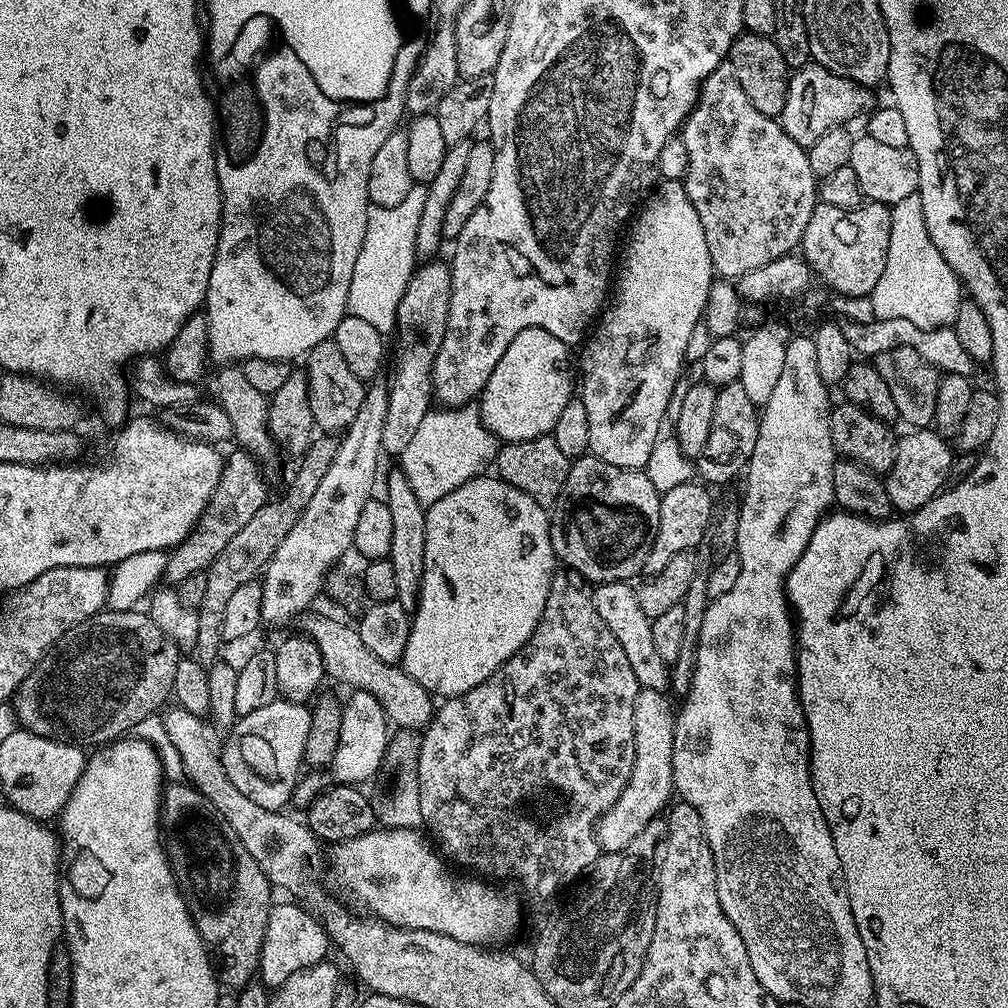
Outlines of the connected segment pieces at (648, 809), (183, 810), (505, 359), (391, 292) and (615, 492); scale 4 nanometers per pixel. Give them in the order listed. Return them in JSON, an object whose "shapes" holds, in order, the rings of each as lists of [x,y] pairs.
{"shapes":[[[[641,688],[634,702],[634,770],[622,794],[618,794],[618,802],[614,802],[614,806],[610,806],[610,810],[596,824],[596,841],[604,852],[625,848],[634,838],[638,838],[638,834],[642,834],[651,820],[657,819],[669,807],[673,799],[672,755],[676,718],[671,702],[665,693],[649,688]]],[[[174,782],[165,787],[161,797],[161,825],[164,831],[165,852],[168,853],[168,860],[180,886],[180,892],[188,904],[188,911],[194,917],[194,923],[205,941],[224,955],[226,964],[220,969],[223,987],[228,990],[245,988],[253,983],[260,970],[266,922],[274,903],[272,884],[266,878],[266,874],[262,874],[262,868],[248,853],[246,846],[242,846],[242,842],[229,829],[225,820],[213,810],[212,804],[191,785]]],[[[527,328],[522,330],[522,334],[518,334],[518,338],[514,338],[514,342],[510,342],[510,346],[506,346],[506,354],[502,354],[502,358],[498,358],[498,366],[494,366],[494,374],[490,374],[490,378],[486,382],[483,392],[478,397],[478,407],[482,422],[497,436],[501,441],[511,442],[514,440],[529,440],[530,438],[538,438],[551,434],[554,430],[554,422],[558,422],[558,417],[562,415],[562,409],[566,407],[566,402],[574,399],[574,388],[572,392],[572,368],[574,372],[574,356],[570,353],[569,345],[563,344],[558,338],[554,338],[554,334],[550,334],[541,328]]],[[[413,183],[402,202],[385,208],[376,206],[368,213],[362,250],[358,250],[354,278],[350,278],[347,315],[362,318],[368,325],[374,326],[374,330],[385,334],[391,333],[396,327],[398,302],[402,302],[402,294],[406,294],[406,286],[418,267],[418,220],[422,218],[422,206],[427,193],[425,185]]],[[[585,454],[571,461],[568,477],[550,512],[548,533],[557,561],[571,571],[582,574],[593,585],[631,581],[644,572],[644,563],[658,534],[658,510],[662,493],[650,482],[647,471],[610,466],[595,454]]]]}

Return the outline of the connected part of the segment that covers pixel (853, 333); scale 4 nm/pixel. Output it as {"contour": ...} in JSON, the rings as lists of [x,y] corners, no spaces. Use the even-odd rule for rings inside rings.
{"contour":[[[890,318],[889,320],[873,319],[872,324],[847,324],[843,325],[844,333],[849,342],[852,343],[853,349],[860,350],[864,348],[864,352],[868,358],[875,358],[880,353],[897,348],[898,346],[910,346],[910,350],[918,350],[918,354],[922,354],[922,358],[926,358],[926,362],[930,362],[941,373],[962,374],[966,377],[973,375],[972,371],[977,371],[978,365],[974,362],[974,358],[970,358],[970,354],[966,354],[966,350],[962,347],[962,342],[958,339],[958,334],[954,334],[951,326],[947,328],[923,328],[922,326],[914,326],[914,322],[906,322],[906,318]]]}

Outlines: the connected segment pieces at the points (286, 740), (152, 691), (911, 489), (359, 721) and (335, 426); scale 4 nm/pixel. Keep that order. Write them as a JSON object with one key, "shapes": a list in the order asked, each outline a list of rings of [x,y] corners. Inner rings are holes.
{"shapes":[[[[283,698],[239,717],[229,731],[230,738],[220,750],[227,777],[240,793],[258,806],[283,811],[291,803],[299,781],[300,768],[304,764],[305,743],[311,728],[311,709]]],[[[101,610],[75,624],[56,640],[47,656],[38,661],[34,670],[30,670],[27,678],[16,688],[10,707],[23,731],[63,744],[107,746],[131,733],[128,732],[131,728],[139,729],[145,721],[157,715],[156,708],[163,709],[169,703],[167,700],[173,695],[174,670],[178,670],[181,658],[181,649],[169,636],[162,634],[162,630],[158,630],[147,611]]],[[[931,427],[908,430],[904,437],[896,440],[894,460],[883,477],[883,482],[886,494],[897,513],[916,512],[922,506],[926,506],[926,502],[940,495],[942,489],[949,483],[952,452],[954,453],[953,445]]],[[[369,692],[351,693],[352,697],[342,704],[342,726],[338,738],[338,750],[330,765],[333,781],[336,784],[363,785],[363,780],[368,780],[384,764],[384,756],[388,752],[390,739],[390,721],[384,712],[384,707]]],[[[334,338],[318,342],[318,346],[310,349],[306,363],[313,425],[324,434],[343,433],[354,422],[354,418],[358,418],[358,412],[362,410],[366,391],[365,381],[360,380],[358,374],[354,374],[354,370],[350,370],[350,365],[346,358],[342,358],[342,350],[338,350],[338,342]]]]}

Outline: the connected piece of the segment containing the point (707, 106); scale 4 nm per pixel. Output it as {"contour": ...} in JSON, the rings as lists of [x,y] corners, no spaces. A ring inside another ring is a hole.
{"contour":[[[727,62],[719,64],[700,85],[700,97],[696,100],[696,105],[692,107],[692,113],[683,122],[682,139],[686,146],[686,158],[688,159],[682,183],[690,202],[694,202],[694,210],[698,210],[698,218],[702,222],[702,230],[706,234],[706,246],[717,277],[739,278],[745,276],[750,270],[765,268],[772,260],[789,255],[793,250],[801,247],[806,222],[810,222],[810,214],[818,203],[818,177],[814,174],[814,170],[810,170],[810,158],[807,151],[786,134],[779,119],[762,114],[762,110],[755,108],[754,102],[750,102],[750,98],[746,98],[746,90],[742,90],[741,84],[738,83],[738,78],[734,74],[734,66],[730,66]]]}

